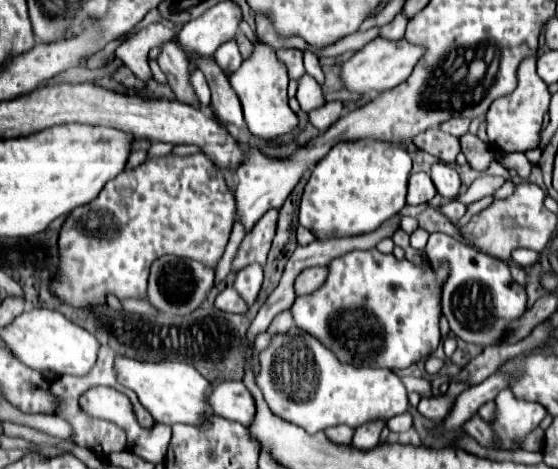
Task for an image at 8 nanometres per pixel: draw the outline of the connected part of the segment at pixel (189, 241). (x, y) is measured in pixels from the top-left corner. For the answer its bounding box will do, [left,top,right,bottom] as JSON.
[53,154,235,306]

